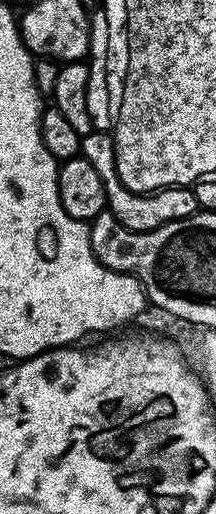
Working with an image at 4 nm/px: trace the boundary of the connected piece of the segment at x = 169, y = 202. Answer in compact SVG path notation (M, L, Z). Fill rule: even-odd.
M91 132L82 135L80 154L90 161L92 168L96 168L100 180L104 180L109 213L114 214L118 223L127 226L129 230L155 230L169 222L192 216L199 209L198 201L190 186L167 186L165 190L152 194L134 194L128 188L124 188L114 167L114 139L109 133Z

